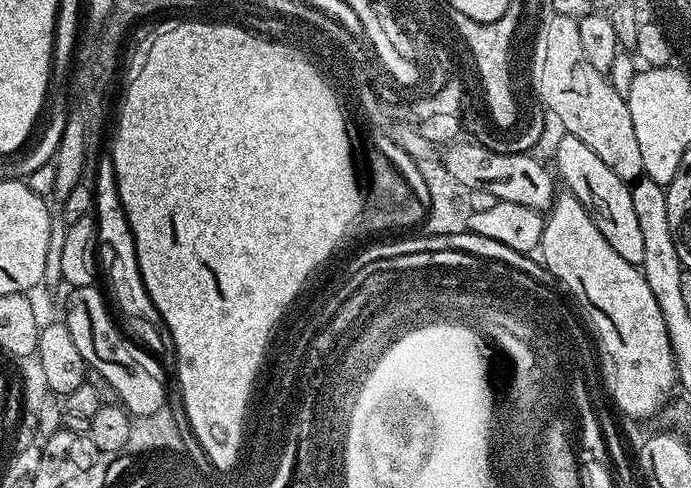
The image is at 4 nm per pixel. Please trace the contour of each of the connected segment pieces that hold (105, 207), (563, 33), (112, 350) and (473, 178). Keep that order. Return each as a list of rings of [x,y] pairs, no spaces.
[[[101,155],[97,166],[97,178],[92,193],[92,203],[94,205],[94,215],[96,218],[96,230],[98,240],[112,251],[112,256],[116,259],[116,284],[120,287],[120,296],[124,299],[124,304],[128,307],[128,312],[136,320],[141,320],[144,324],[161,323],[158,310],[150,298],[150,294],[144,289],[144,283],[140,277],[140,267],[136,257],[136,247],[134,246],[134,234],[130,230],[130,222],[124,213],[124,207],[118,194],[116,185],[116,175],[114,174],[114,162],[111,155]]]
[[[552,14],[542,36],[543,49],[540,52],[537,96],[540,103],[556,115],[558,123],[569,136],[576,136],[578,142],[586,142],[618,178],[635,182],[644,175],[642,150],[634,134],[634,122],[630,122],[627,99],[616,93],[616,88],[582,54],[580,25],[571,16]]]
[[[82,286],[67,293],[69,296],[66,323],[70,330],[70,338],[74,338],[74,346],[78,346],[78,354],[82,354],[85,365],[96,370],[114,386],[120,404],[133,417],[154,414],[166,404],[160,364],[154,357],[147,356],[138,345],[131,344],[116,329],[116,324],[104,305],[104,296],[98,289],[96,286]]]
[[[449,143],[443,149],[445,152],[442,163],[451,177],[462,182],[464,188],[490,190],[490,194],[494,194],[496,200],[514,202],[518,206],[530,206],[537,210],[551,209],[552,202],[558,195],[558,184],[549,165],[547,168],[542,161],[535,160],[534,155],[527,152],[500,154],[484,148],[479,143],[460,143]]]

